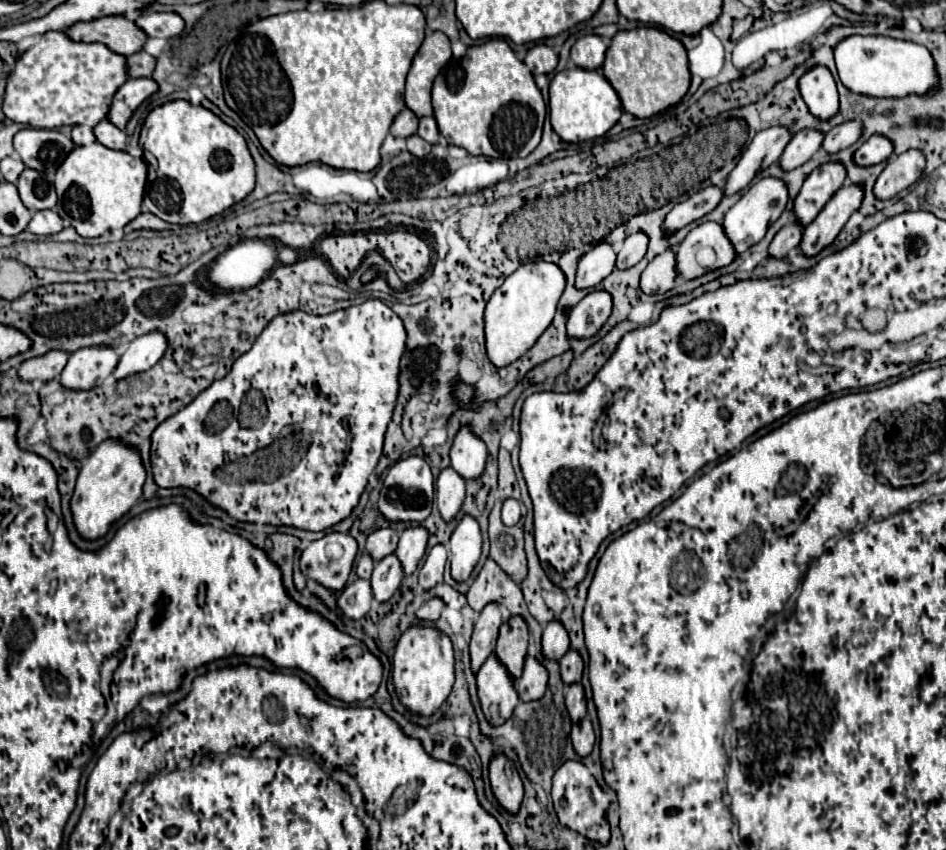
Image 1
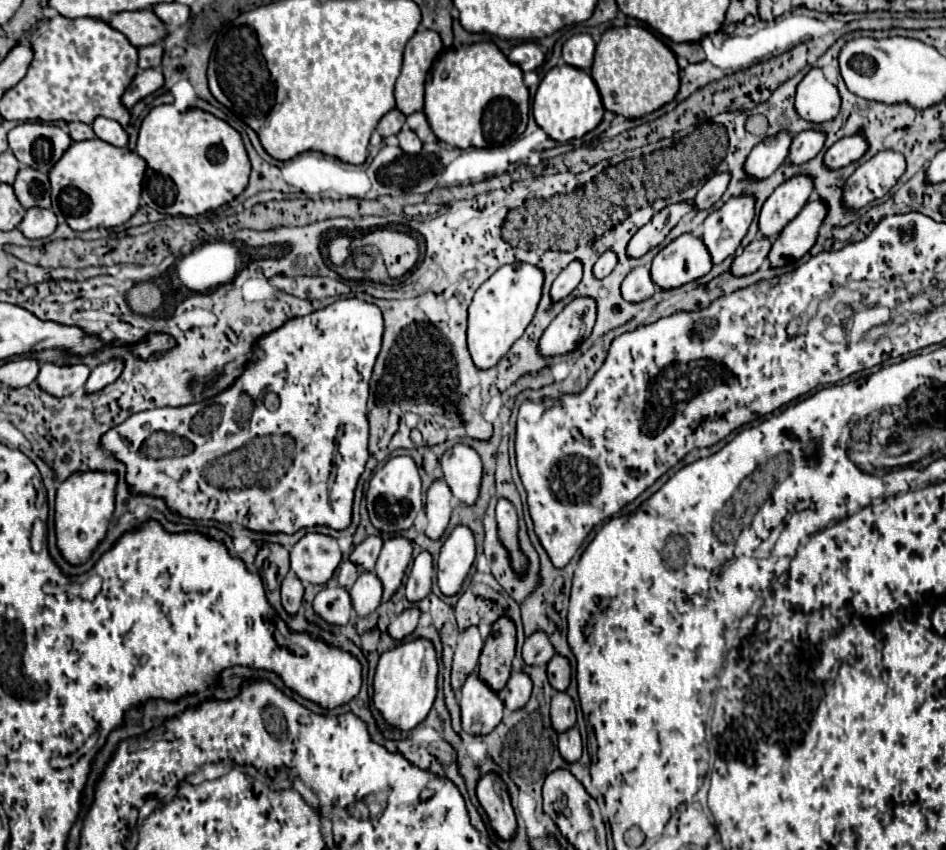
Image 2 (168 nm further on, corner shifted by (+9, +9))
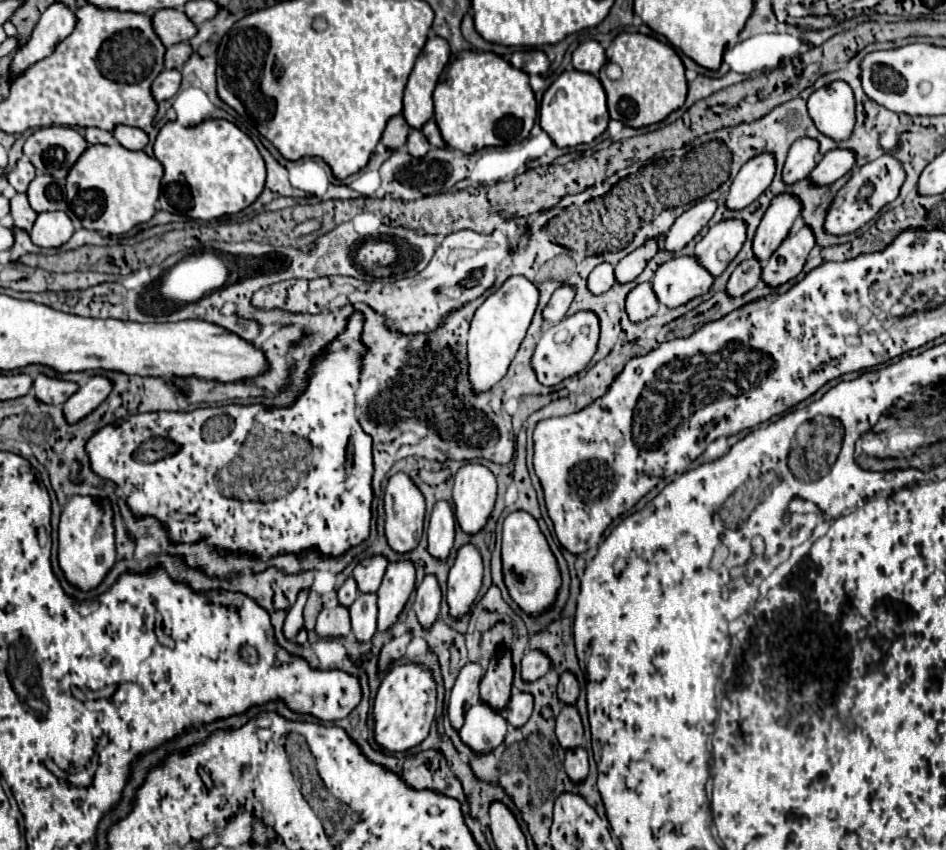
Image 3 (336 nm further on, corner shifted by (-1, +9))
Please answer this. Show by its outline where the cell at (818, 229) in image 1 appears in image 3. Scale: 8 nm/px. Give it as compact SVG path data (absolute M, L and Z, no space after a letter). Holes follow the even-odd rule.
M802 226L794 236L788 236L778 246L774 256L770 256L770 260L764 264L762 268L764 284L776 288L796 278L802 272L806 256L810 254L812 248L814 248L812 230L808 226Z

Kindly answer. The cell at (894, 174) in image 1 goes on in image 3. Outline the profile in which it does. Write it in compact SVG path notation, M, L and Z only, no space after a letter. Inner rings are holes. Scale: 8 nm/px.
M880 156L878 160L864 164L862 168L858 168L852 178L836 192L834 200L830 202L830 208L826 210L826 224L824 230L828 234L834 236L842 236L842 234L852 234L856 230L860 230L864 224L868 224L886 204L890 204L898 192L900 186L906 178L906 172L902 170L900 162L892 156Z

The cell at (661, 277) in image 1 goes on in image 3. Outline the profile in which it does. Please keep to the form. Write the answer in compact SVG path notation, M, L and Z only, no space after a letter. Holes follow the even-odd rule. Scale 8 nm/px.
M638 284L626 298L626 314L630 322L642 322L658 312L658 300L654 296L652 284Z

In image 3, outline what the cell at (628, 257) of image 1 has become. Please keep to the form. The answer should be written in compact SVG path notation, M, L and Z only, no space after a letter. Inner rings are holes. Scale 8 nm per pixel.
M598 264L592 272L590 272L590 276L588 276L588 290L592 292L592 294L602 294L602 292L606 292L606 290L610 290L614 284L616 284L616 278L614 278L614 266L612 264Z

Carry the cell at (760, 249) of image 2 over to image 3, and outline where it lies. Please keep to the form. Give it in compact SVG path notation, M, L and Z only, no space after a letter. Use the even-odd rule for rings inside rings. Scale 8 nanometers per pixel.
M748 258L746 262L742 262L730 276L728 284L726 284L726 294L728 296L742 296L746 292L750 292L758 280L760 280L760 274L762 274L762 266L756 258Z

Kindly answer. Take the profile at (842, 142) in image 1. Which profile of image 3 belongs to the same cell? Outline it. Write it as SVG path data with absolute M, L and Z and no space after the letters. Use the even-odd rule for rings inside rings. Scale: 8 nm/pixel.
M800 138L792 144L788 158L782 168L782 182L786 186L792 186L794 182L806 178L814 166L816 166L816 154L818 154L818 142L812 138Z

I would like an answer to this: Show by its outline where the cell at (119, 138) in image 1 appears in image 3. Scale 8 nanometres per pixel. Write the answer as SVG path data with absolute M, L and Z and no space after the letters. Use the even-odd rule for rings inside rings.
M116 126L114 138L128 150L144 150L148 144L148 134L132 126Z

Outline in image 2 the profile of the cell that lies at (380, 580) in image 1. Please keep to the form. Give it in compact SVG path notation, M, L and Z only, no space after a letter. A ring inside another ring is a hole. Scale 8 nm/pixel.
M362 572L356 580L356 584L350 588L352 606L358 612L358 616L366 616L372 610L380 606L380 596L384 588L380 588L380 580L376 580L374 572Z

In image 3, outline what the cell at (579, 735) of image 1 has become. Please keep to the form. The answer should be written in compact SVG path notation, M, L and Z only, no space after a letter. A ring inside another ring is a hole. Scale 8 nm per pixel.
M584 748L568 750L566 760L564 760L564 768L566 768L570 782L574 782L574 784L584 782L588 776L588 754L586 754L586 750Z

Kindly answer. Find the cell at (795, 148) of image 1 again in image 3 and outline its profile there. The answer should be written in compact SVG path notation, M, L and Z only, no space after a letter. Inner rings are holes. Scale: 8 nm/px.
M760 154L748 160L730 184L730 190L726 196L726 208L742 210L750 206L770 186L774 172L776 172L776 166L774 166L772 154Z

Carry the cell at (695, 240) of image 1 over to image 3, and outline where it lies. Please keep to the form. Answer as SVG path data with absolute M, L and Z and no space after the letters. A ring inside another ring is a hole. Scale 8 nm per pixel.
M680 256L656 270L652 288L660 304L666 308L678 308L692 298L706 294L712 282L712 274L706 272L694 256Z

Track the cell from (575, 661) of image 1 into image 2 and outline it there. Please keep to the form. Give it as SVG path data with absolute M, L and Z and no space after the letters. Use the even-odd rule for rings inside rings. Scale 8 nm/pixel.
M554 654L554 658L548 662L546 668L548 668L548 680L550 680L552 688L566 690L570 684L570 674L572 674L568 658Z

